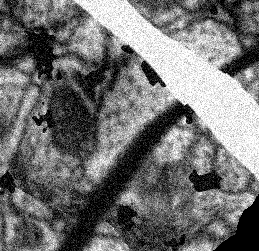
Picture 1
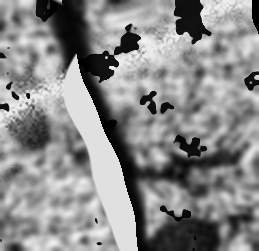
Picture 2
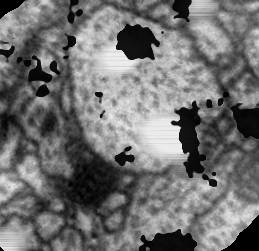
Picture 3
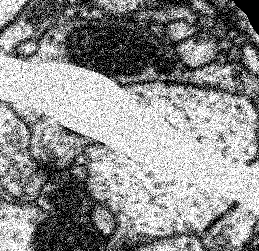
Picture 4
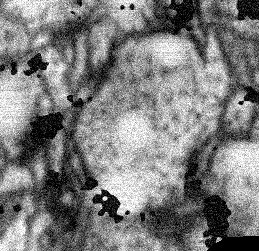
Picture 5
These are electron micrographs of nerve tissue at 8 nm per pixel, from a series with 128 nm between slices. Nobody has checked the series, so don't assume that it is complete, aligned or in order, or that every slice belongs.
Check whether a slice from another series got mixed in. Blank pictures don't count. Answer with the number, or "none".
2

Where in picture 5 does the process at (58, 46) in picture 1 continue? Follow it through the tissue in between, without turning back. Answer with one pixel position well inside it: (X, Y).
(101, 39)

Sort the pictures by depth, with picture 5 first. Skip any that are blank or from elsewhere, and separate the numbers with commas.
5, 3, 1, 4

